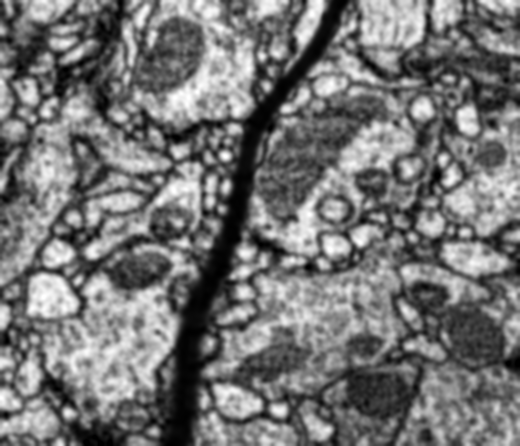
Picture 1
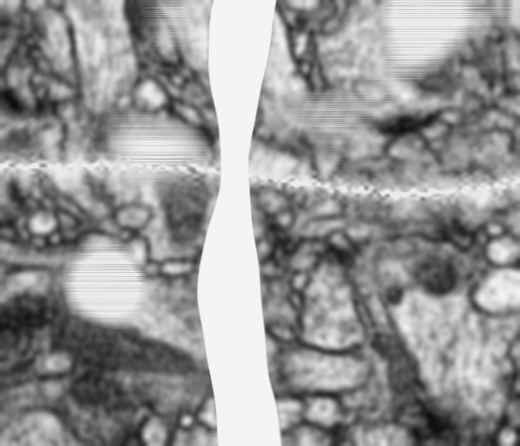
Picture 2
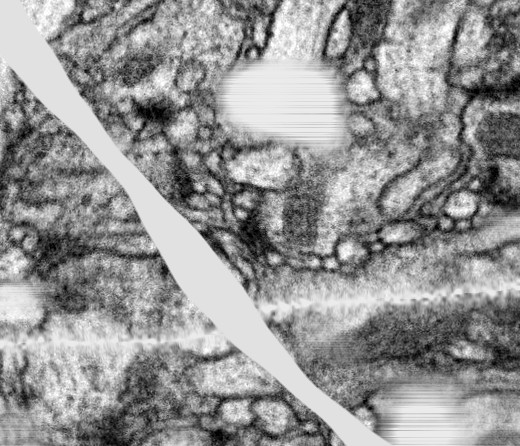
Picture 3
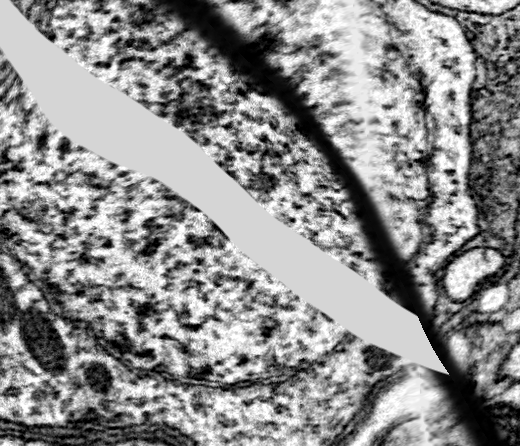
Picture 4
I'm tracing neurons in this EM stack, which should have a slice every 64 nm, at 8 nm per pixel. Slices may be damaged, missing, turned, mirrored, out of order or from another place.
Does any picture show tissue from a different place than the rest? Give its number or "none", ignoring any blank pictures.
4

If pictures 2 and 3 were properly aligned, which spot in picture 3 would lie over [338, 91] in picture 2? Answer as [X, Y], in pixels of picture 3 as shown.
[216, 79]

